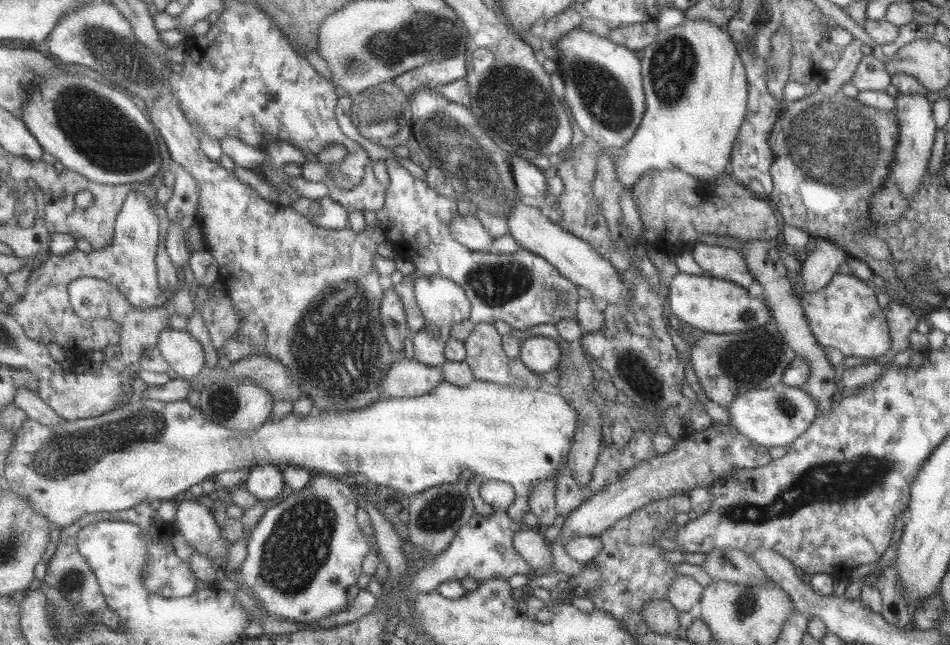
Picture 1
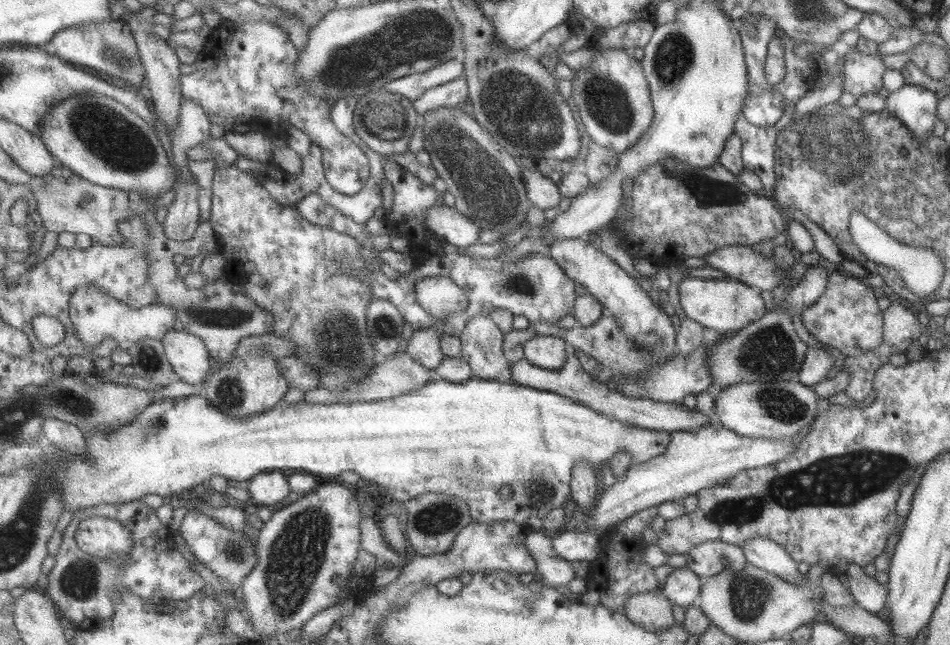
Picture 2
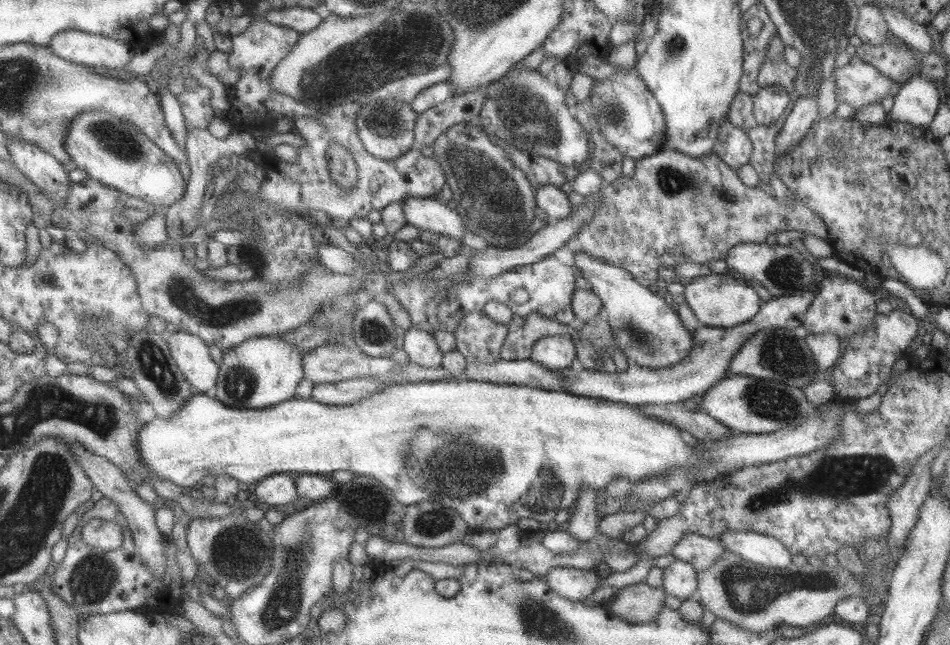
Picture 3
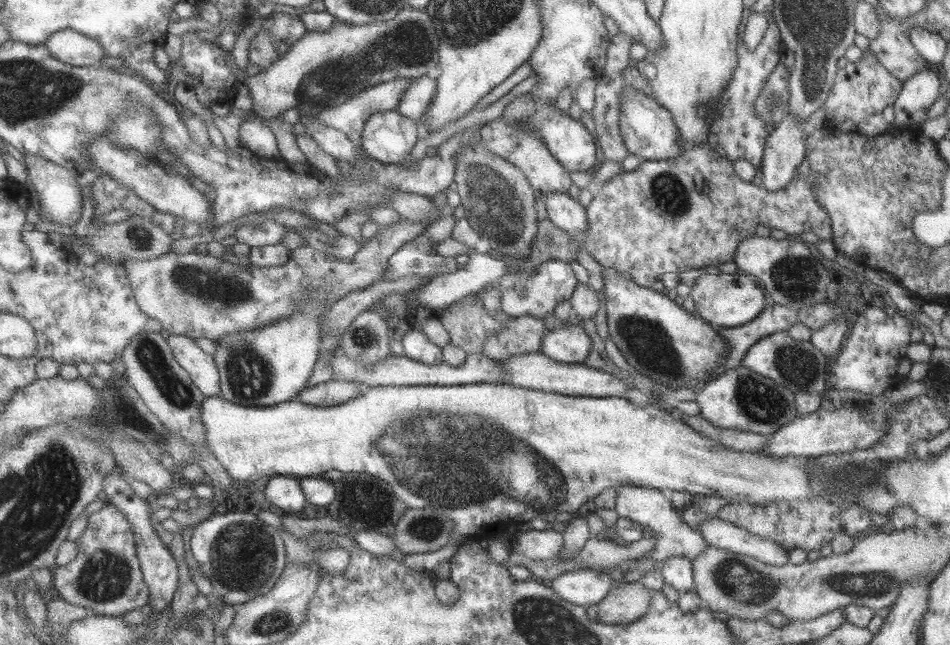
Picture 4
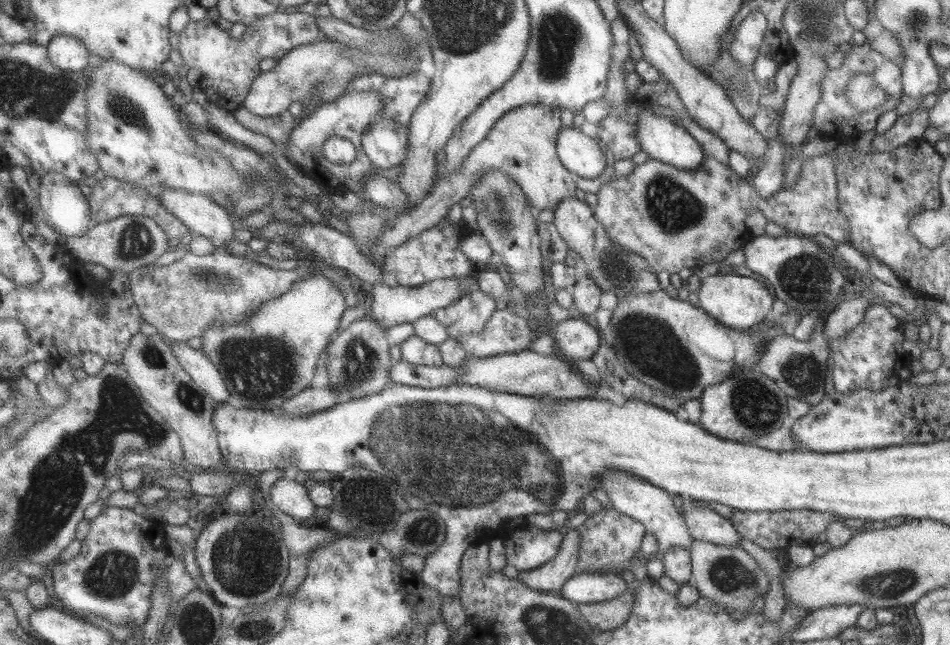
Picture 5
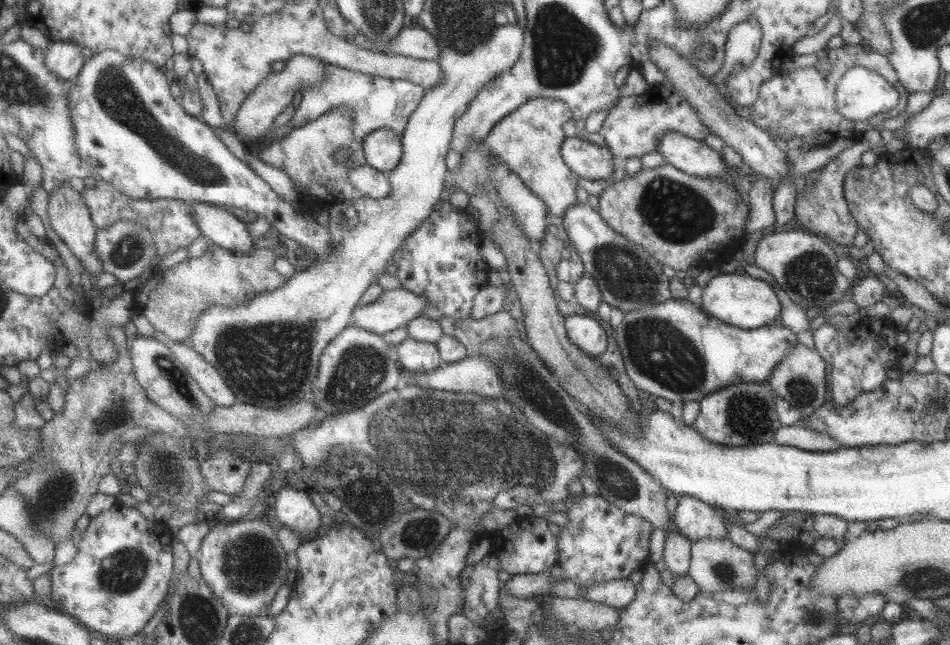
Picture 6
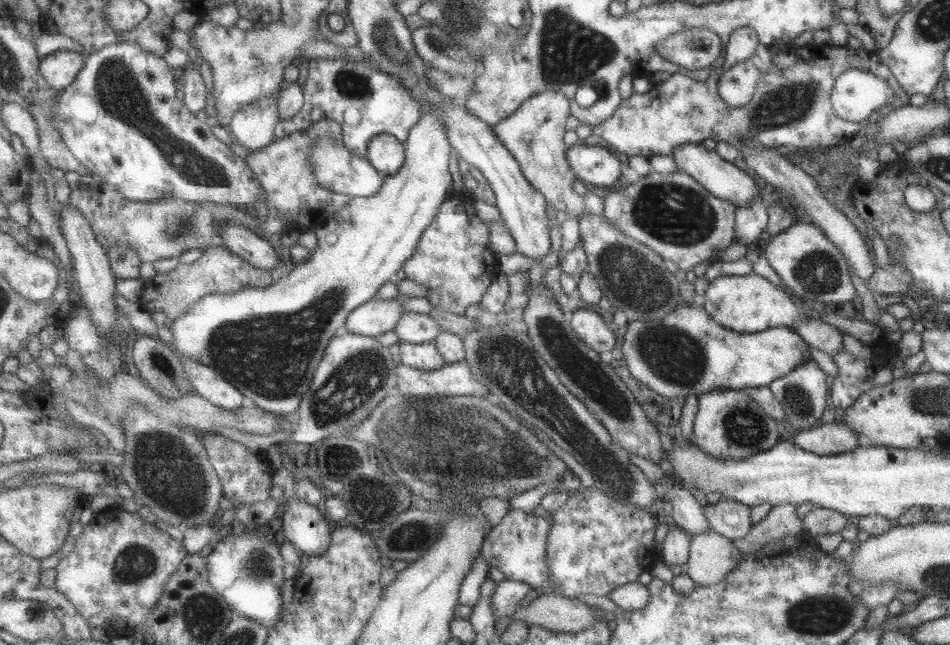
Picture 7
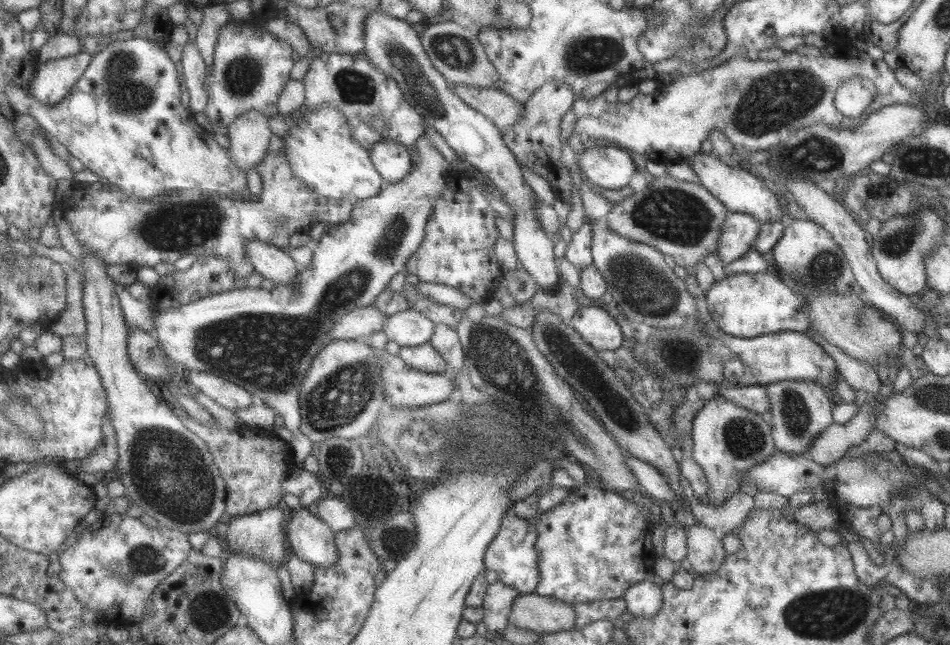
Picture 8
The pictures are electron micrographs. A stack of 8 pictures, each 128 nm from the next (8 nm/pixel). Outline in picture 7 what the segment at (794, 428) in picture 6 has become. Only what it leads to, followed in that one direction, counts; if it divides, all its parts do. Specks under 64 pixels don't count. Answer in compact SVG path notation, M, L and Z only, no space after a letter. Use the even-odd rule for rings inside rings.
M841 421L801 430L791 436L791 442L817 456L839 454L859 447L857 433Z

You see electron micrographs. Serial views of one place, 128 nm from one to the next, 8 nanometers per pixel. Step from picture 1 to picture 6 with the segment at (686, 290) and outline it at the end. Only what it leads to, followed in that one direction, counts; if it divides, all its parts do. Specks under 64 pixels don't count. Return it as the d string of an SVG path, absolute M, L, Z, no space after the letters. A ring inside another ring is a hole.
M739 271L713 276L702 288L701 310L725 324L745 330L759 328L780 317L781 304L769 283Z

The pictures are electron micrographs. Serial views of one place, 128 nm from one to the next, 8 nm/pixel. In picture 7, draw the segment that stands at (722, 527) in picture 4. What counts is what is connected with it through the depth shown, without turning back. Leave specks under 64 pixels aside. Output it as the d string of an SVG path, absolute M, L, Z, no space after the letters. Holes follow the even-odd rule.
M669 488L667 500L672 504L673 528L681 529L690 535L709 531L701 506L686 488Z

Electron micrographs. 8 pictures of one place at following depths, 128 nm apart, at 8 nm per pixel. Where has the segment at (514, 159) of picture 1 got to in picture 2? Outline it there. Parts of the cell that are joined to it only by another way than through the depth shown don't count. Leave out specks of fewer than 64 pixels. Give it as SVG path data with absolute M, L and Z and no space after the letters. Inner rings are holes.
M529 169L524 170L523 176L525 176L529 198L533 201L535 207L549 210L549 208L557 208L561 204L563 194L559 190L557 182L553 182L543 172L533 172Z

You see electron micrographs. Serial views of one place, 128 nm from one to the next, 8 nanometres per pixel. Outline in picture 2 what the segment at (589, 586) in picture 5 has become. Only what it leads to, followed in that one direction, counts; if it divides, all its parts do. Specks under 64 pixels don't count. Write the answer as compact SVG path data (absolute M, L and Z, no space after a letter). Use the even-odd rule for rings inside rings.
M533 530L527 536L527 547L537 559L537 577L548 585L564 589L577 578L573 568L573 561L567 560L557 554L551 534Z

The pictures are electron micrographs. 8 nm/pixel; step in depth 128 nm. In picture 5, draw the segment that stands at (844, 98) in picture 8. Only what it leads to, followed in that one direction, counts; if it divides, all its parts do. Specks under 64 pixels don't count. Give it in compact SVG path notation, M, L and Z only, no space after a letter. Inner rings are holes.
M859 73L847 83L845 96L855 110L867 112L885 102L885 91L877 85L876 81L873 81L874 79L875 77L871 75Z

